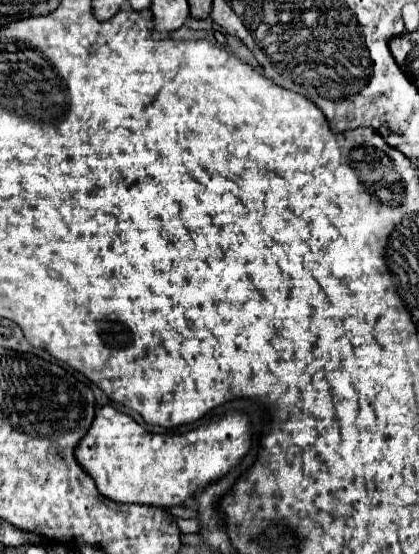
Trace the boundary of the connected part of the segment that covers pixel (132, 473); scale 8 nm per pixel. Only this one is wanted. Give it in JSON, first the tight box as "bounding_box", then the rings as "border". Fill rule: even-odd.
{"bounding_box":[75,406,253,508],"border":[[[103,406],[97,412],[85,440],[79,442],[75,456],[77,462],[85,468],[85,472],[95,478],[99,492],[109,500],[123,504],[149,504],[149,506],[173,508],[181,506],[197,490],[207,488],[215,480],[223,478],[231,468],[235,468],[245,458],[251,446],[253,446],[251,420],[245,412],[229,410],[222,417],[213,418],[203,426],[193,428],[185,434],[155,434],[147,432],[131,416],[121,414],[111,406]]]}

